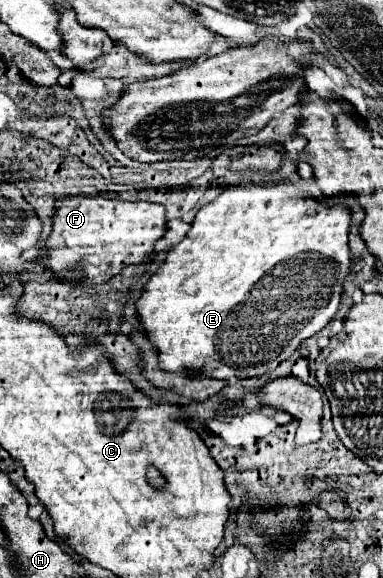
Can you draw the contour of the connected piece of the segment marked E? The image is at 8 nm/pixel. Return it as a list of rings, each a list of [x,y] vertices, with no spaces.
[[[285,184],[225,186],[221,190],[221,194],[211,204],[203,206],[197,212],[185,240],[181,240],[177,246],[173,246],[167,252],[167,258],[161,264],[161,268],[145,284],[141,298],[135,302],[135,308],[137,308],[141,330],[147,334],[149,342],[157,350],[161,370],[165,370],[165,372],[189,370],[189,372],[203,374],[203,376],[215,378],[215,380],[231,380],[231,378],[243,380],[243,378],[263,376],[263,374],[273,372],[283,360],[287,360],[301,346],[301,342],[305,338],[319,334],[327,326],[327,322],[333,318],[333,314],[337,312],[341,292],[343,292],[343,280],[349,274],[349,266],[351,266],[351,252],[349,252],[349,244],[347,244],[349,210],[343,204],[327,206],[325,202],[311,200],[311,198],[281,198],[279,186],[285,186]]]

